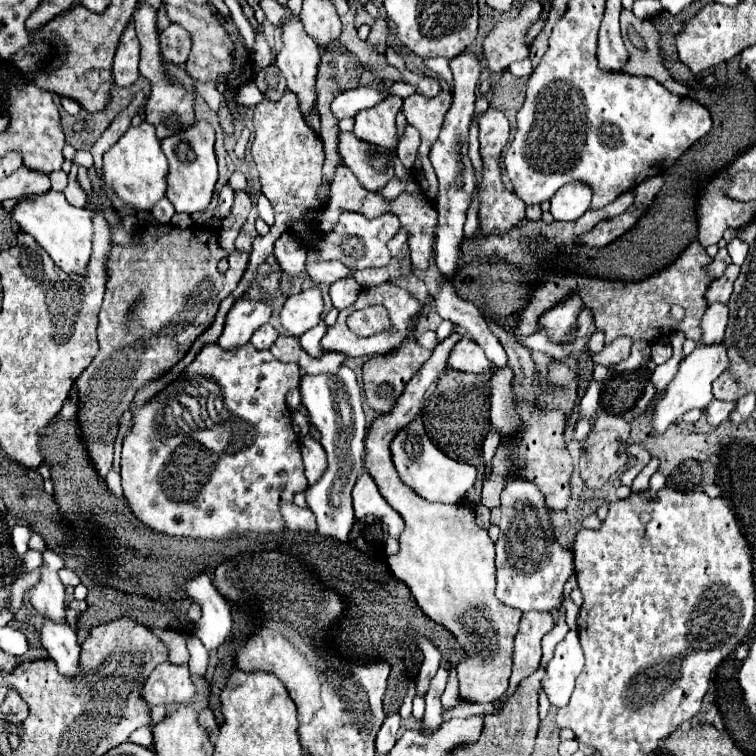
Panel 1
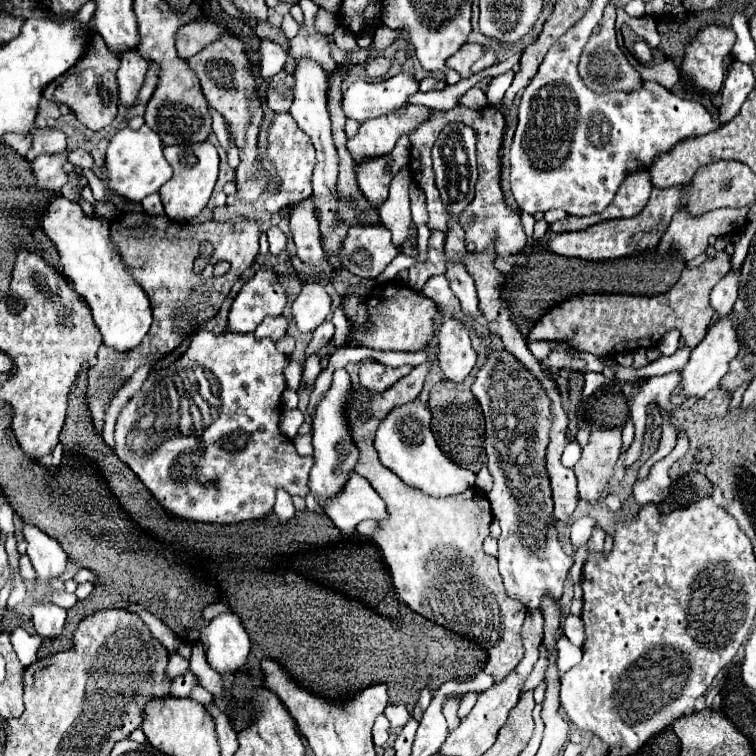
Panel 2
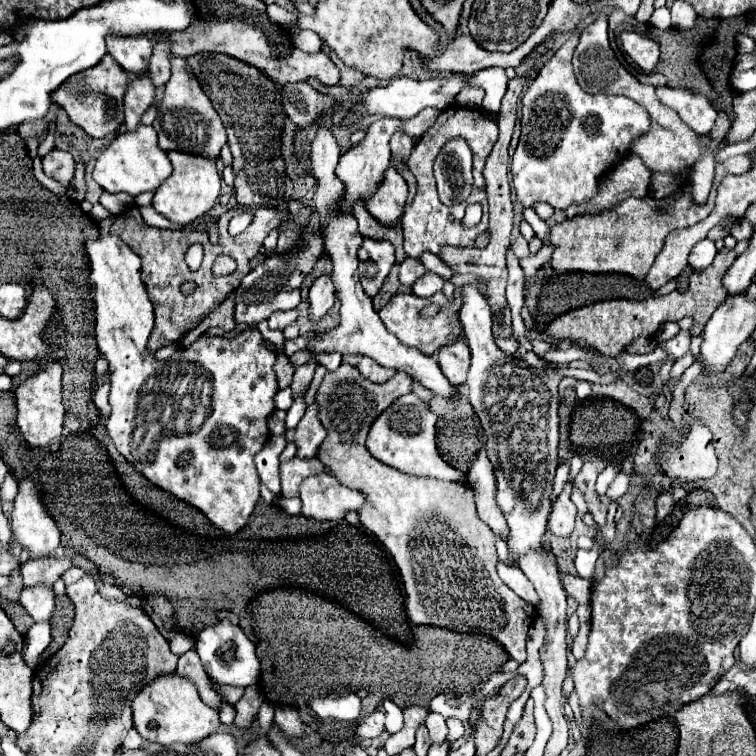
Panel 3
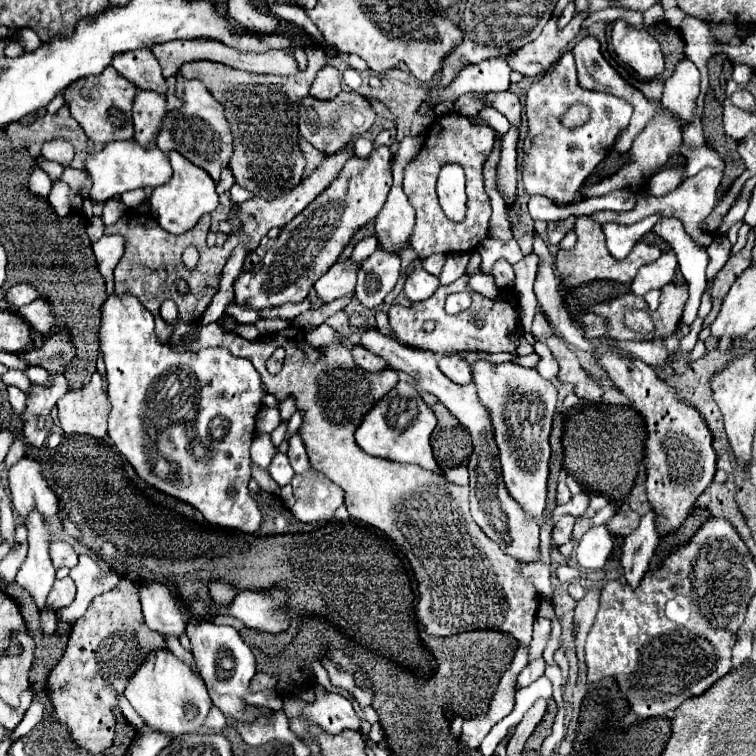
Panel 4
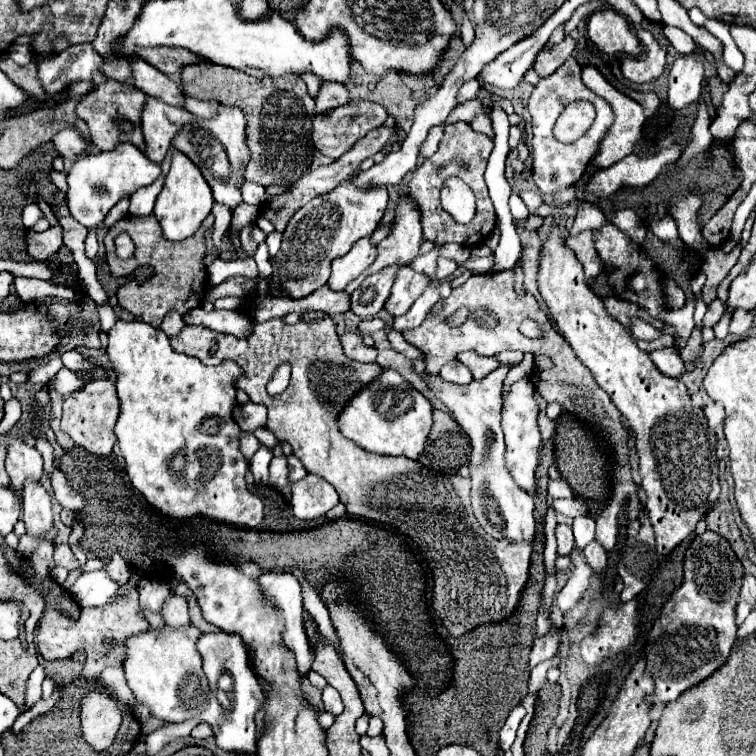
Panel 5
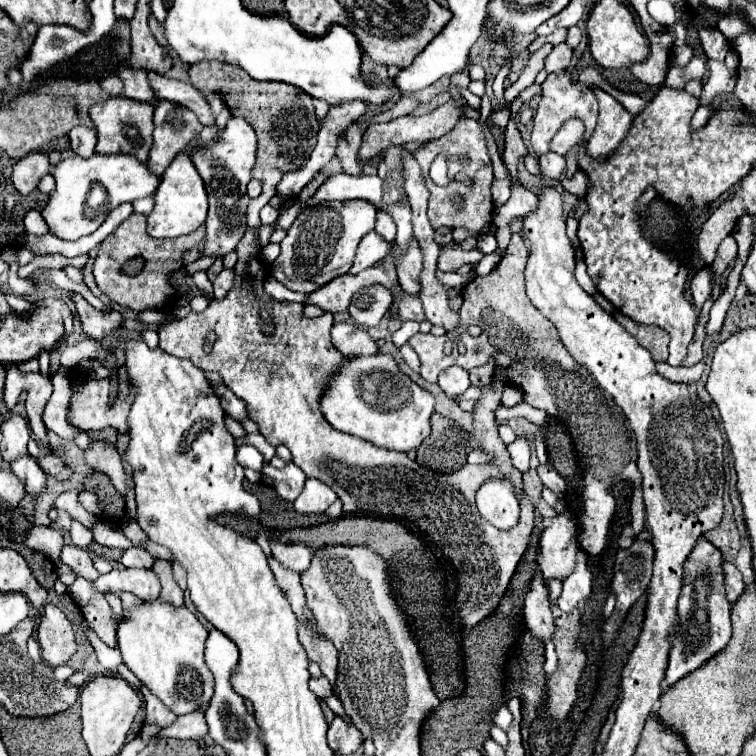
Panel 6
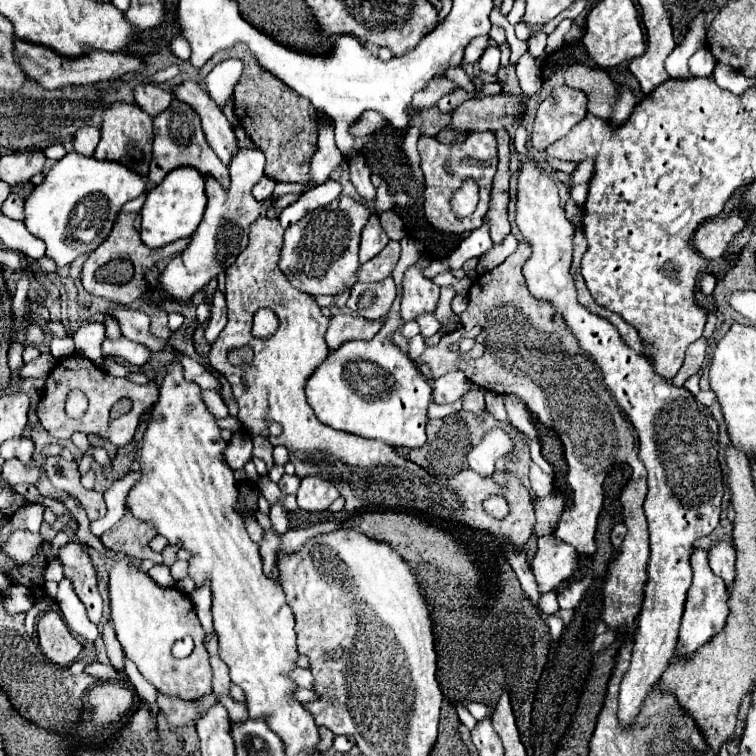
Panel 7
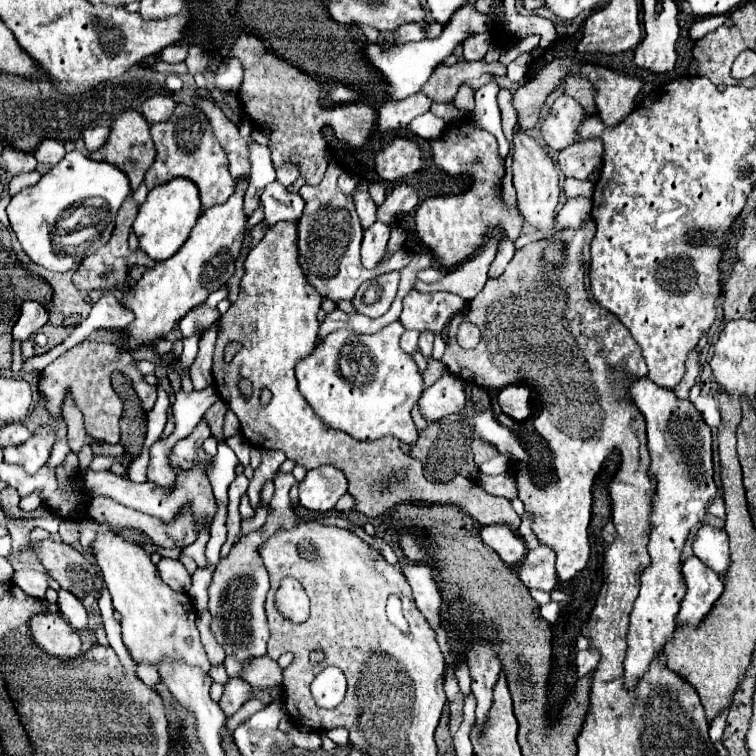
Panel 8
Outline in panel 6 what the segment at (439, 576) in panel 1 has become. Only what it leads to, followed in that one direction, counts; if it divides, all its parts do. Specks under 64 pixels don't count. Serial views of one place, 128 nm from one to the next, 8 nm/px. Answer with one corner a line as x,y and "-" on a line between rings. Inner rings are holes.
246,228
244,238
236,246
238,262
234,266
234,286
226,294
224,300
220,302
210,302
210,306
204,312
190,312
182,320
170,320
160,326
158,336
160,336
160,348
172,356
178,358
188,358
198,366
200,370
216,372
222,376
224,384
246,404
248,418
252,418
258,424
260,434
272,444
280,446
284,444
292,452
292,462
302,468
302,472
308,478
318,478
320,482
328,484
338,498
344,502
344,512
346,514
368,514
368,516
378,516
378,518
388,518
388,520
398,520
406,522
416,534
420,534
426,542
436,544
436,548
448,558
454,568
458,570
458,618
464,626
476,626
482,616
488,616
494,612
498,606
500,598
504,596
510,578
528,548
528,540
534,528
534,506
526,494
520,498
520,520
514,528
510,530
498,530
488,524
474,502
474,496
488,478
498,478
498,470
494,466
470,466
466,464
458,472
452,474
436,474
418,462
410,460
404,452
394,452
386,450
380,446
374,446
362,438
356,438
352,434
344,434
334,430
322,416
320,412
320,396
324,392
324,386
328,382
328,376
340,366
346,356
336,352
336,348
330,342
330,328
332,328
332,314
322,314
318,318
306,318
304,316
304,304
296,302
278,302
272,300
264,292
264,282
270,276
270,266
262,260
260,248
256,244
256,232
254,228
-
266,308
270,316
276,322
276,330
272,336
262,334
260,330
260,310
-
208,330
216,332
216,342
210,354
204,352
202,344
208,334

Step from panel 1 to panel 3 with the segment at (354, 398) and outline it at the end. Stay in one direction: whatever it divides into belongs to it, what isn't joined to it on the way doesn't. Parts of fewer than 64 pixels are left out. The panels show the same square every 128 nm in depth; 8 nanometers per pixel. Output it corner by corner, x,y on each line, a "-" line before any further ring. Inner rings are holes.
322,352
320,356
316,356
320,366
326,366
328,370
336,370
342,362
342,354
340,352
-
280,497
279,501
277,499
280,507
290,515
298,515
300,513
302,502
299,498
284,498

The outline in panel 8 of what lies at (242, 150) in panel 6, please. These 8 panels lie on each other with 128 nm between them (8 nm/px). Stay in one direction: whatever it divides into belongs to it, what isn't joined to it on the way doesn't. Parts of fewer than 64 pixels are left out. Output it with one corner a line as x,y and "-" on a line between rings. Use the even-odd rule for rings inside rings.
238,180
232,198
226,204
208,208
192,228
186,244
172,258
148,268
140,280
124,292
120,304
134,312
134,320
122,328
124,340
122,346
118,346
120,352
132,352
140,346
154,348
158,340
166,338
166,334
178,326
188,310
206,302
208,294
230,280
246,232
246,216
242,210
246,188
248,180

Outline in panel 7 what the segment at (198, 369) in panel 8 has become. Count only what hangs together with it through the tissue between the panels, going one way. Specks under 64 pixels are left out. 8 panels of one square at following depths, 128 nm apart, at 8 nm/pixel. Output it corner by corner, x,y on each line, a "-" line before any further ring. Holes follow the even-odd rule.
216,290
214,298
212,298
212,318
204,330
204,338
208,344
214,344
218,334
222,332
227,324
227,308
224,294
220,290
-
202,390
202,400
204,400
204,404
206,404
206,408
208,408
208,412
212,416
216,416
216,418
226,418
228,416
228,408
222,402
222,398
220,398
218,392
214,392
214,390

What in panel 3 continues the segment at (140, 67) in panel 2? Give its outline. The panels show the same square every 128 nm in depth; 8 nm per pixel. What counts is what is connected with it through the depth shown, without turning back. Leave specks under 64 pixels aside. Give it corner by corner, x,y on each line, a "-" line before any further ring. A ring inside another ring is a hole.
132,80
126,98
124,98
124,108
126,108
126,128
134,132
140,126
142,114
152,106
156,100
156,86
152,80

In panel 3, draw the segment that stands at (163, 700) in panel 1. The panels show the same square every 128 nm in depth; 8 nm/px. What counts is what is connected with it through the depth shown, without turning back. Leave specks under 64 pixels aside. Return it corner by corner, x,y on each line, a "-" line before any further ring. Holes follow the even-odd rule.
178,634
174,640
170,640
170,648
172,648
174,654
184,654
190,648
194,648
194,640
186,634

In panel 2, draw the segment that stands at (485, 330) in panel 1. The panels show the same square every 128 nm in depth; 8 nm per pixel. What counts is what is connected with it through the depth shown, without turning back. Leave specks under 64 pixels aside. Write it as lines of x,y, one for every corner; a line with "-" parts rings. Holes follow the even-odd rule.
432,276
424,288
422,288
422,294
428,296
430,300
434,300
442,312
454,312
456,314
456,298
452,296
452,290
450,290
450,282
446,276

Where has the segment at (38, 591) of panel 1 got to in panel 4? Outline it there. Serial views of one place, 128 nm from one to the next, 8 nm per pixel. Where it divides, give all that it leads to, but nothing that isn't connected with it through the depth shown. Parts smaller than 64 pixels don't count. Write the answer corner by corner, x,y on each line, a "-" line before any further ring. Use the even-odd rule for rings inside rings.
24,456
12,468
8,468
8,488
12,494
14,510
24,518
32,508
40,510
46,520
56,518
58,498
48,488
42,466
36,458

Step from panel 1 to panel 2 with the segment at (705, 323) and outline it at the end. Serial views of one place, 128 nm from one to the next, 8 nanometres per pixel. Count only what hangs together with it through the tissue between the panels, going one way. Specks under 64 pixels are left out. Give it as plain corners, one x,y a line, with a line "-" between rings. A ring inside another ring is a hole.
740,268
738,270
730,270
712,290
710,294
710,302
716,310
718,316
726,316
728,312
732,312
732,306
736,302
738,296
738,284
740,284

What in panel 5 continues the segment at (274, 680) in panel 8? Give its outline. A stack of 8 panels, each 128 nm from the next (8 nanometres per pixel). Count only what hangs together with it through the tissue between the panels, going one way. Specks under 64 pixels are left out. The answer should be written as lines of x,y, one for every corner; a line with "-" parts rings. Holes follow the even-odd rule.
326,686
326,688
322,690
322,702
324,702
324,706
326,706
326,712
330,712
330,714
334,714
334,716
338,716
338,714
344,710
342,700
340,700
338,692
336,692
332,686

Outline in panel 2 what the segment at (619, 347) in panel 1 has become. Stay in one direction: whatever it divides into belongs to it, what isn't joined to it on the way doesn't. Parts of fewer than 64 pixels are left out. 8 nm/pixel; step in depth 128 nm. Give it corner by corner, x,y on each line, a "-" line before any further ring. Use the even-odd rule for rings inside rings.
576,350
572,354
586,360
586,370
592,370
592,372
602,372
604,370
604,364
602,364
602,360
598,356
588,354
588,352
576,352

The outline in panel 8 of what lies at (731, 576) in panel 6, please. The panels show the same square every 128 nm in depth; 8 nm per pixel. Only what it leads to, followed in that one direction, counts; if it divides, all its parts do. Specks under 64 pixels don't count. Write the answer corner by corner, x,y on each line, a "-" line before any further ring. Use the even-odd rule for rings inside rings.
702,524
696,532
692,548
694,548
694,556
698,556
716,574
724,576
724,572
730,564
728,536
724,530
714,528
710,524

